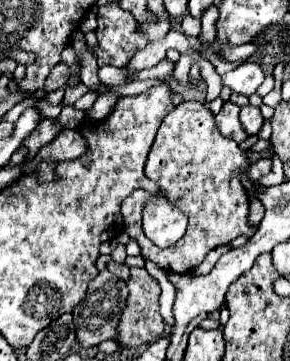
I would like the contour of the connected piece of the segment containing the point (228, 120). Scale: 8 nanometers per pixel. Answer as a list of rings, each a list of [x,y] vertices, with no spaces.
[[[225,102],[221,112],[215,116],[217,118],[217,128],[219,132],[225,136],[225,138],[231,138],[235,140],[237,144],[245,142],[249,136],[243,132],[243,126],[239,122],[239,106],[231,104],[231,102]]]

